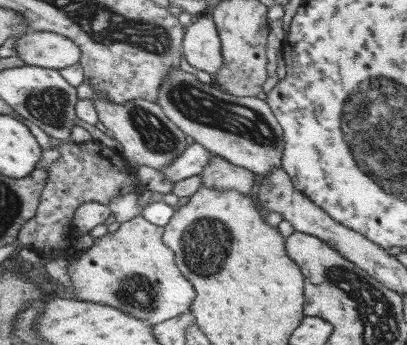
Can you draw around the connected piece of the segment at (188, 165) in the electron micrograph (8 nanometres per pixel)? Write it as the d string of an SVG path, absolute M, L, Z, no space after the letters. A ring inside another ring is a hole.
M194 143L189 146L180 158L174 160L174 164L166 166L161 172L168 181L173 183L180 182L181 180L186 180L186 178L200 175L214 156L216 156L214 152L199 143Z

